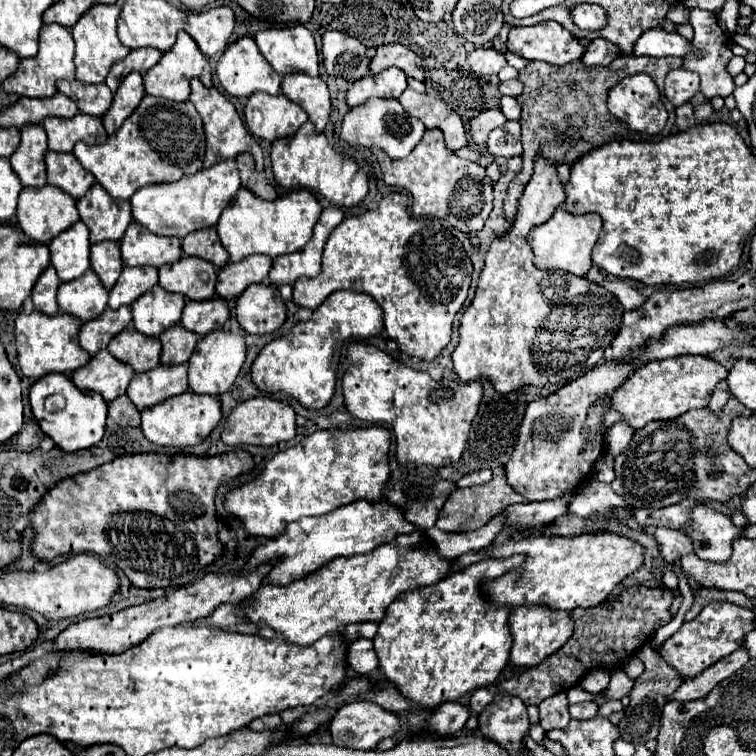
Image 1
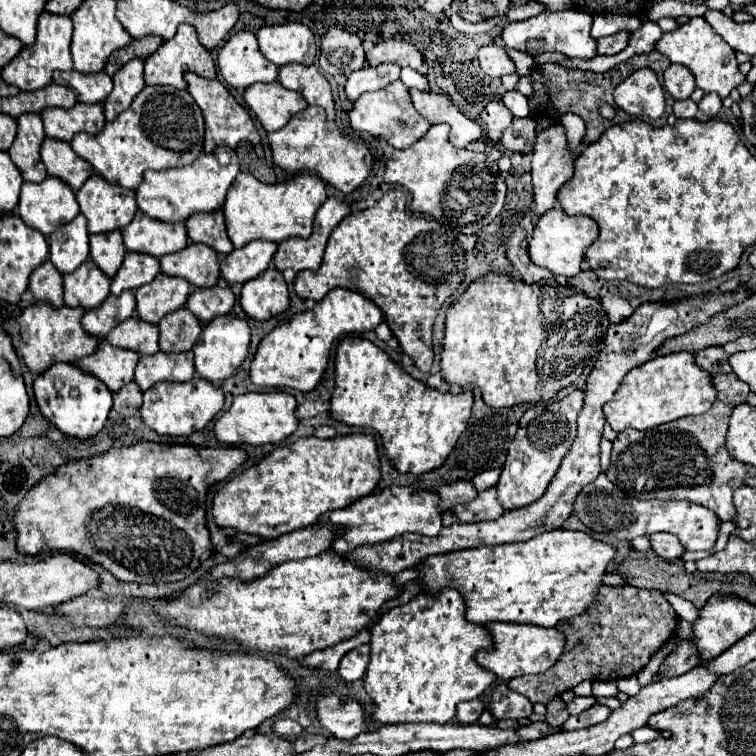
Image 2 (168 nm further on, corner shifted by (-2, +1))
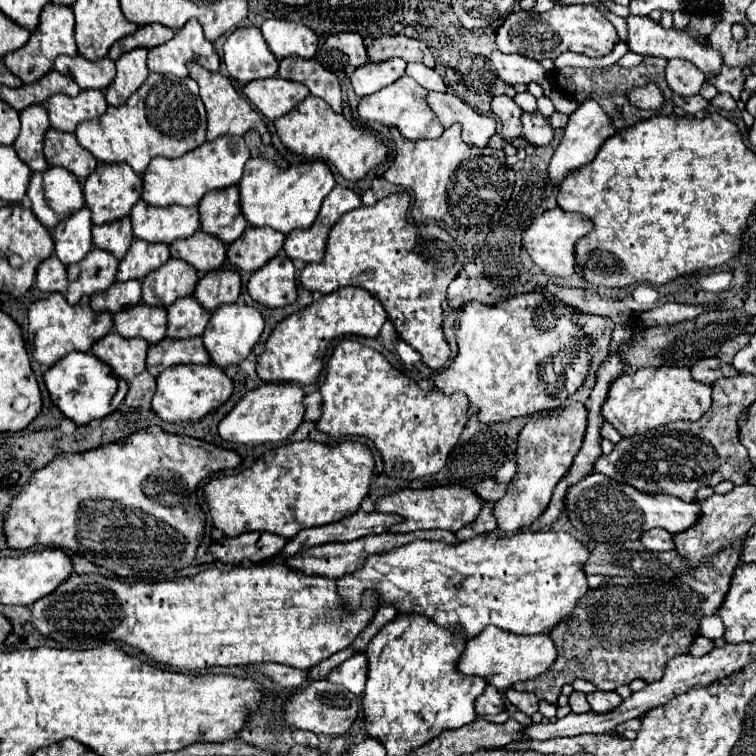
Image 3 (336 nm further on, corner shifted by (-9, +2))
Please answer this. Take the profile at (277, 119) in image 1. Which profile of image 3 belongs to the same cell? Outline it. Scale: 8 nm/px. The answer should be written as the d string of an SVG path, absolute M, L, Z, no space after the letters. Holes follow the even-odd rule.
M271 76L245 84L243 94L251 100L251 104L255 104L255 108L261 110L263 116L275 120L305 100L305 96L309 96L309 88L281 76Z

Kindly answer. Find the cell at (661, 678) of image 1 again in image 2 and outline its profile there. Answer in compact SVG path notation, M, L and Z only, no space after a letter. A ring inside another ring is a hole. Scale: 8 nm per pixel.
M680 641L678 647L664 659L664 663L660 665L654 679L662 681L662 679L676 677L676 675L684 675L686 671L694 669L698 663L700 663L700 659L698 659L696 649L692 647L692 643L690 641Z

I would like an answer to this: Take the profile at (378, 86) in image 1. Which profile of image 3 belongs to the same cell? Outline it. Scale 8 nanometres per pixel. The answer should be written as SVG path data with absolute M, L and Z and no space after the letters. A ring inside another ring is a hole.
M391 58L391 62L367 62L353 70L351 84L357 96L369 96L405 74L405 62L401 58Z

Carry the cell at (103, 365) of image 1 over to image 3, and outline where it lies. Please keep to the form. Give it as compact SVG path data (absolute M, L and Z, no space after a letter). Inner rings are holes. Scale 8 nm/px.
M109 332L101 342L93 344L93 354L109 364L113 372L131 382L137 374L145 370L145 358L147 358L149 342L143 338L123 338L115 332Z

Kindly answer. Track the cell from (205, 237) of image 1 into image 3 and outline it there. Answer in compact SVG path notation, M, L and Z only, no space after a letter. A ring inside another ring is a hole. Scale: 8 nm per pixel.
M229 186L229 190L217 190L217 194L205 194L199 202L201 230L215 234L225 244L235 242L247 228L245 216L241 214L239 190Z

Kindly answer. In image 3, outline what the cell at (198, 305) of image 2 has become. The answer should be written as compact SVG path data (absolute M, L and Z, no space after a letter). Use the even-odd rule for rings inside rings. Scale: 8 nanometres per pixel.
M233 268L207 272L197 282L197 288L195 288L195 298L207 310L215 310L221 304L233 304L237 302L239 294L241 294L241 278L239 278L239 272Z

